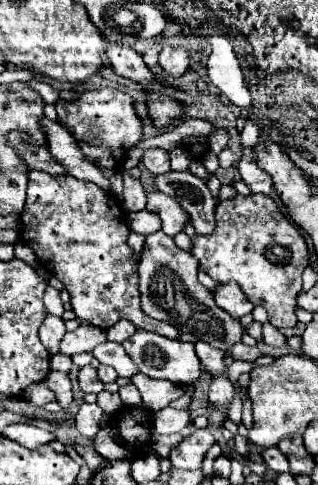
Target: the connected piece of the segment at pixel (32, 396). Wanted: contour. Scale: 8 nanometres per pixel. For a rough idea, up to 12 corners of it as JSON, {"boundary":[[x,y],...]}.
{"boundary":[[34,383],[20,395],[36,407],[54,401],[54,393],[44,383]]}

